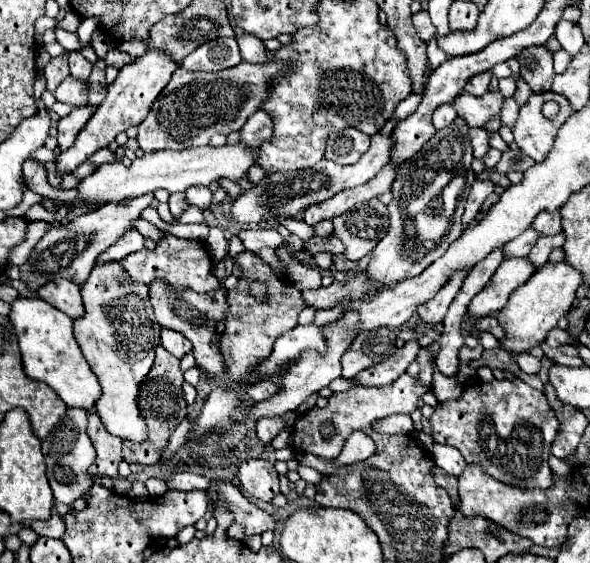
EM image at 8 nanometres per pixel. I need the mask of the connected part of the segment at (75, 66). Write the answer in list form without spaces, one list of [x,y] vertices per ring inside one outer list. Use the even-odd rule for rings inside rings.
[[[74,50],[74,52],[68,52],[68,62],[70,62],[70,74],[80,78],[80,80],[86,80],[90,70],[92,70],[92,62],[88,62],[80,50]]]

